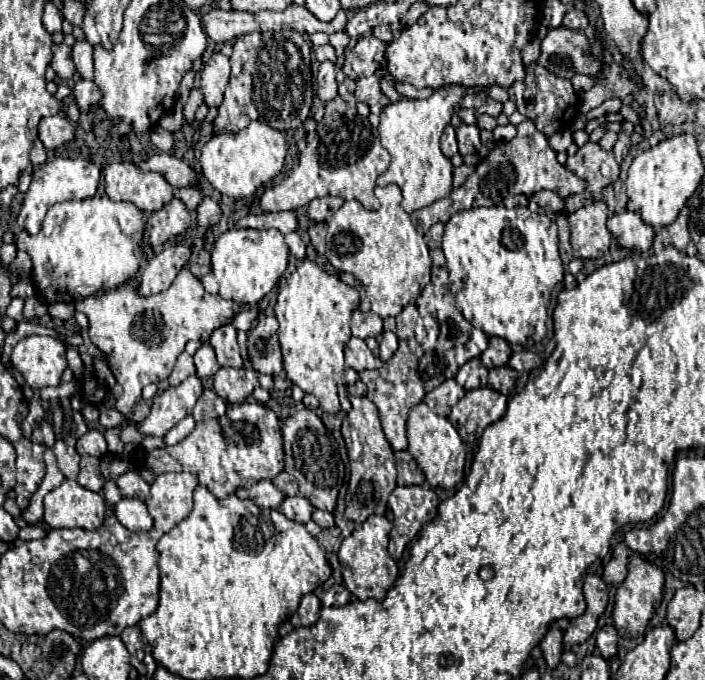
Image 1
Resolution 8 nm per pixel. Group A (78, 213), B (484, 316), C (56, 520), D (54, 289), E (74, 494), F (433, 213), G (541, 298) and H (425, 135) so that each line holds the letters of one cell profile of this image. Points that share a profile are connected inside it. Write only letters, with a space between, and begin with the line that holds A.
A D
B G
C E
F
H

